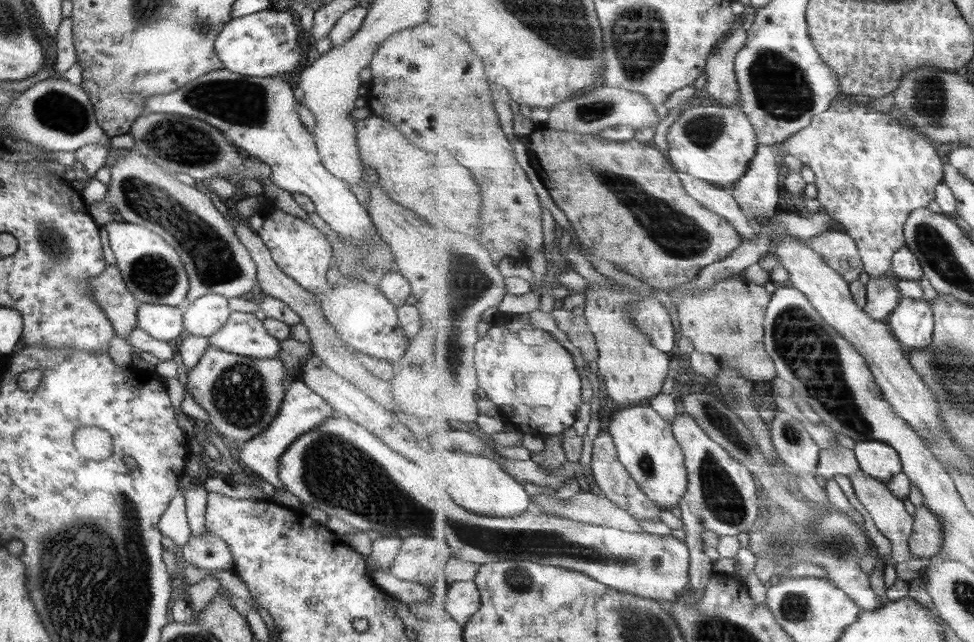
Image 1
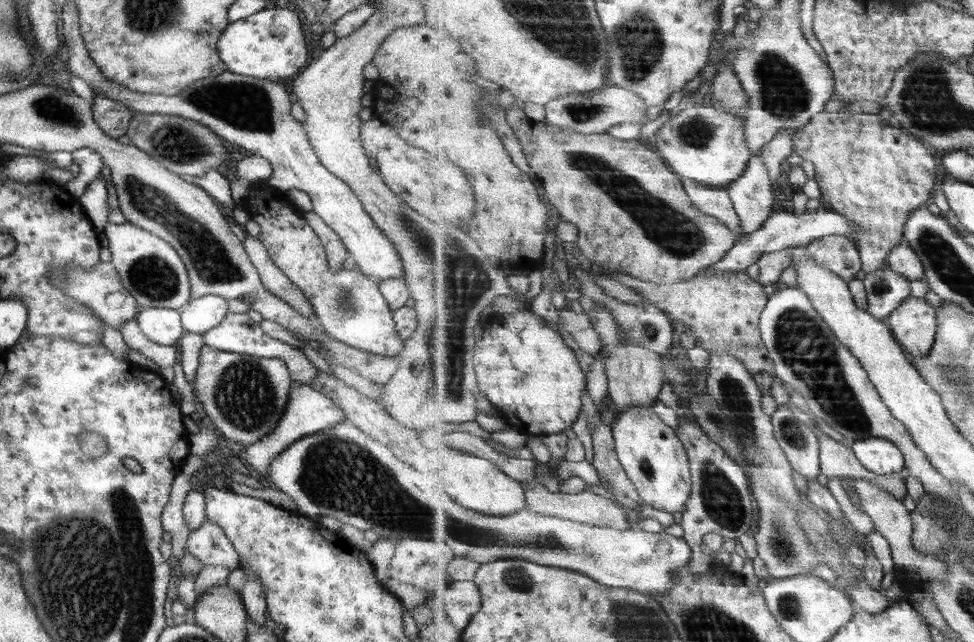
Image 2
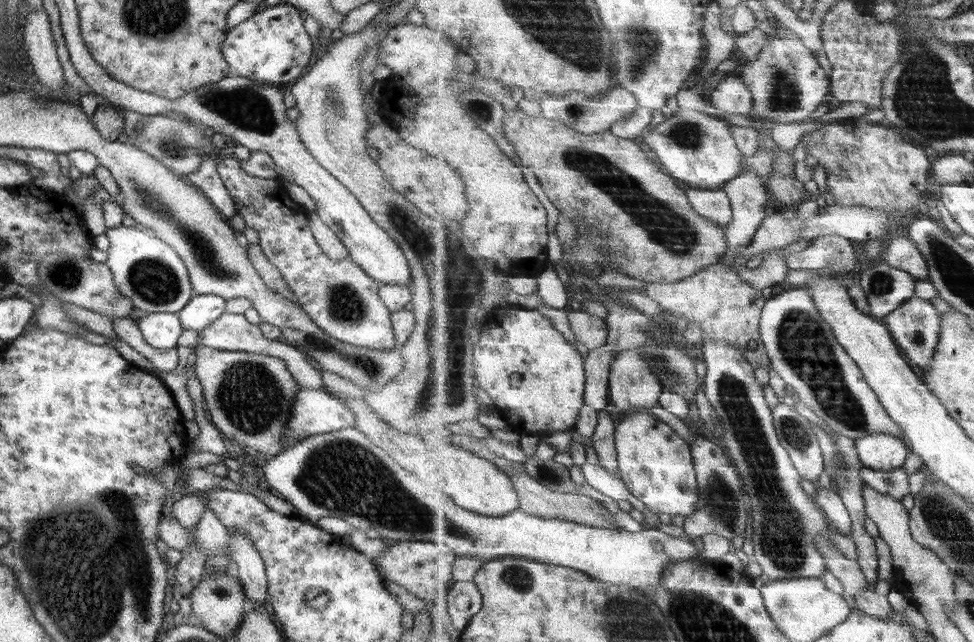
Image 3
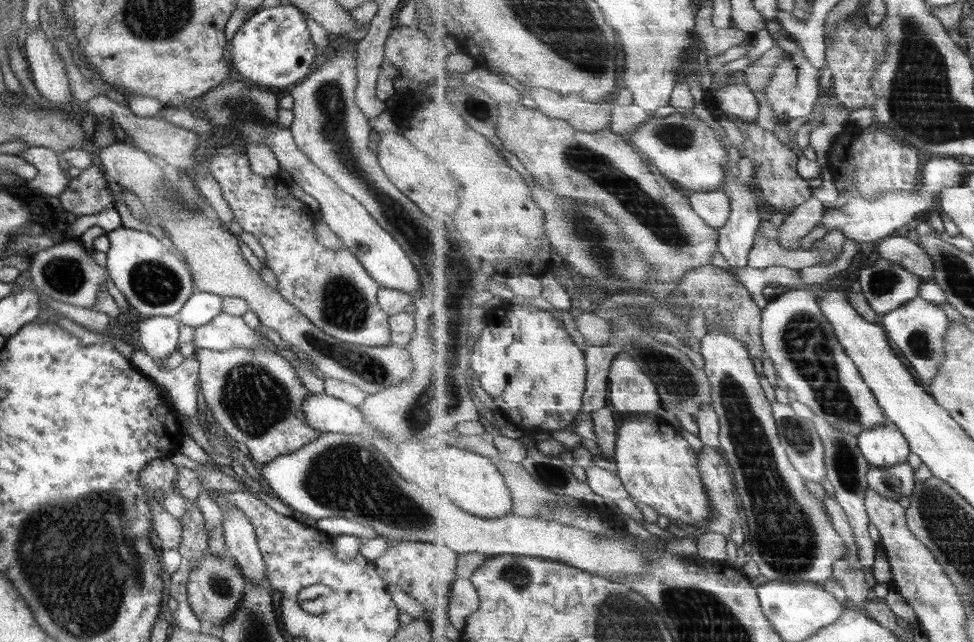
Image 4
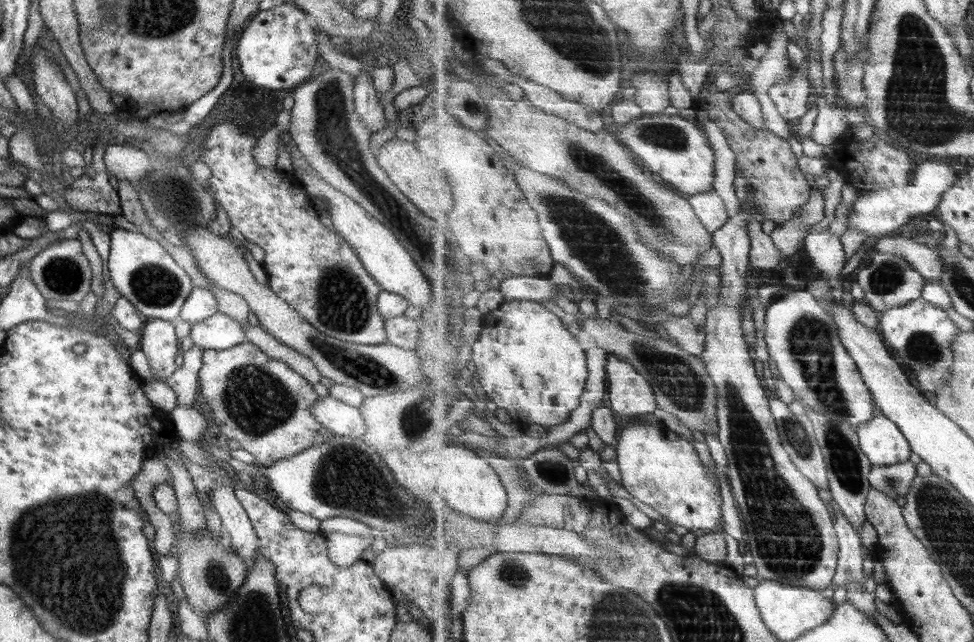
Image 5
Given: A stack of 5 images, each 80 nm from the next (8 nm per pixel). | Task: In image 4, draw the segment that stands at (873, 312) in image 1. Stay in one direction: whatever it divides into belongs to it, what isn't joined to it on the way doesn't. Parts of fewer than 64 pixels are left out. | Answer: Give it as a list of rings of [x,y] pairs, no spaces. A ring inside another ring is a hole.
[[[882,257],[871,267],[861,269],[858,276],[861,292],[879,316],[917,298],[921,283],[925,281],[917,273],[909,272],[903,264]]]

